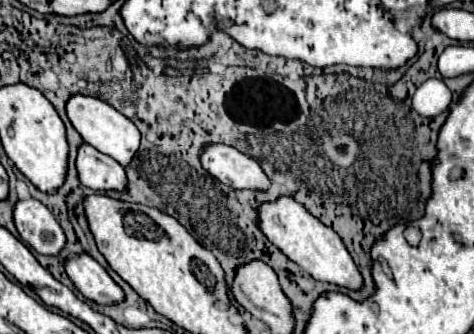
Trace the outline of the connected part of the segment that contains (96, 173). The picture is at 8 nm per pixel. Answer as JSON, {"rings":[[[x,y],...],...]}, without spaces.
{"rings":[[[82,143],[78,147],[76,169],[78,169],[80,183],[94,191],[126,189],[124,167],[116,159],[100,153],[96,147],[88,143]]]}

